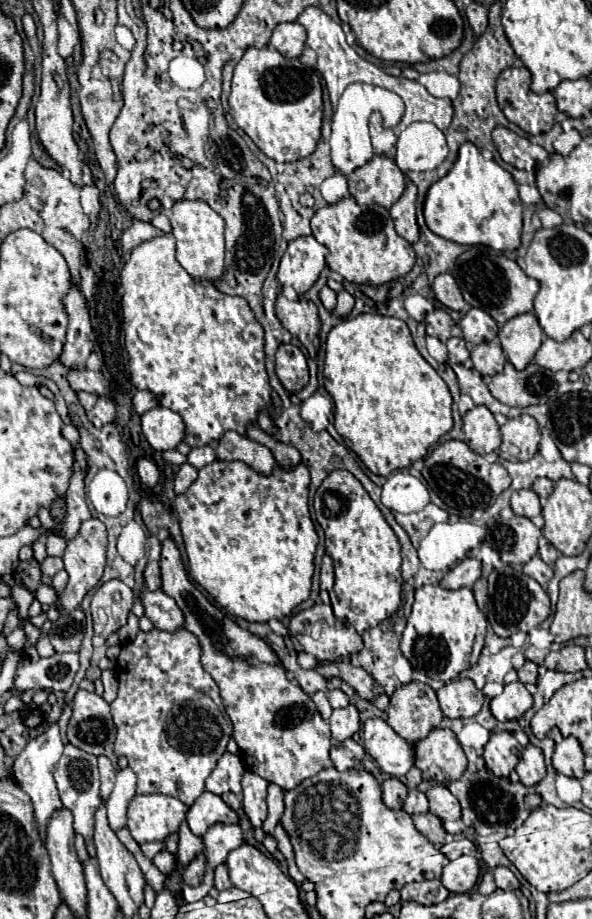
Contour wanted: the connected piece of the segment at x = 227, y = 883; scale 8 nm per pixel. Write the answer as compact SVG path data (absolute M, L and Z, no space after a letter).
M221 864L215 868L215 888L221 892L221 890L227 890L231 888L231 880L229 880L229 874L227 874L227 866Z

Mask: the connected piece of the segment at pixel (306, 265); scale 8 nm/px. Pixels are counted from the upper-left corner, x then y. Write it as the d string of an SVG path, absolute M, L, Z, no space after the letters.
M301 236L289 242L289 248L283 254L277 272L279 284L295 288L299 296L305 294L325 268L325 256L327 248L313 236Z

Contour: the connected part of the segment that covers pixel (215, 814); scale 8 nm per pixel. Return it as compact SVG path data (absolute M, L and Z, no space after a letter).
M205 790L195 800L195 804L189 808L189 812L187 812L187 824L189 824L189 828L191 828L193 834L203 836L207 832L207 828L213 826L213 824L217 824L217 822L239 824L239 818L237 818L237 812L231 810L221 800L221 796Z

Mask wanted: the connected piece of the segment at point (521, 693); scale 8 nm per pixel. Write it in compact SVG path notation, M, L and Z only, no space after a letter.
M523 682L507 684L505 690L491 700L491 712L499 722L519 720L533 706L533 696Z

